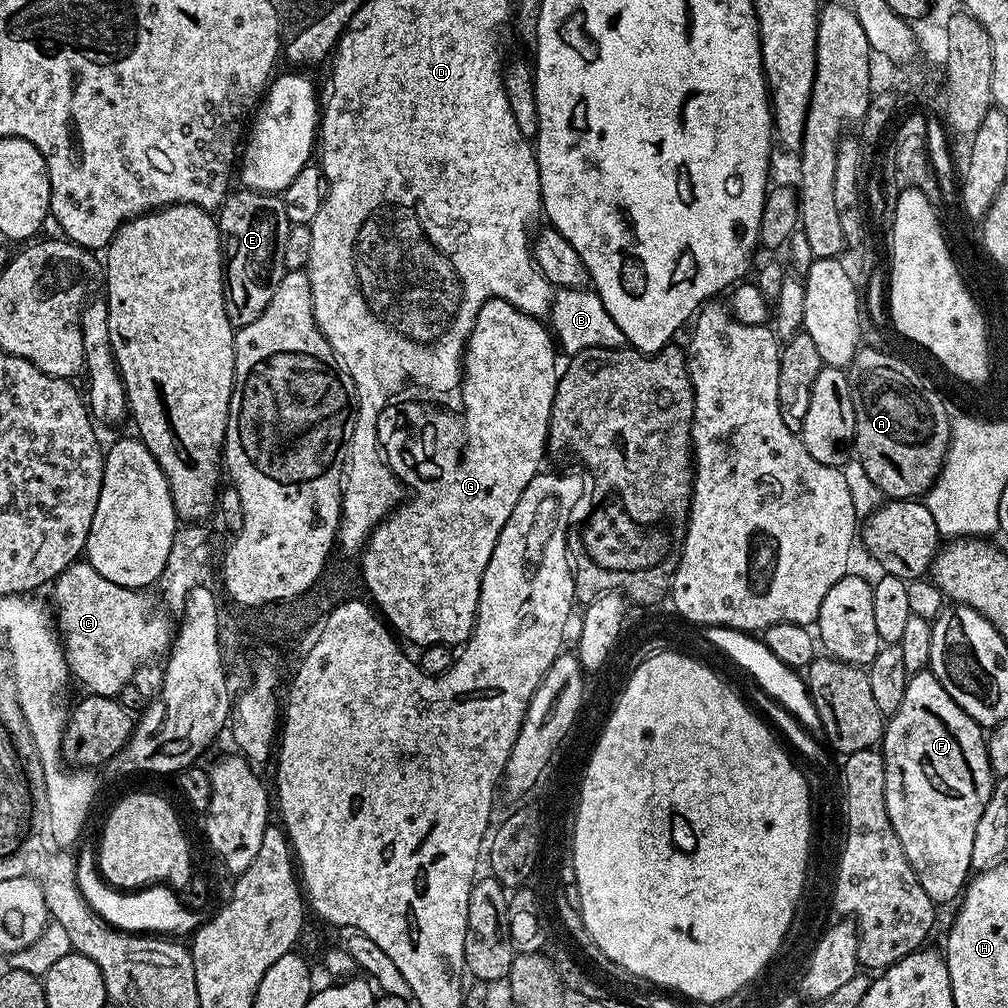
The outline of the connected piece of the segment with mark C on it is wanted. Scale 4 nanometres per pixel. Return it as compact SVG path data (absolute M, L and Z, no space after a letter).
M77 562L56 577L51 585L52 600L56 603L54 624L62 637L64 658L73 677L76 676L88 687L87 691L94 696L119 697L126 685L133 683L133 676L141 664L151 661L155 652L167 653L172 647L174 622L161 601L156 601L148 590L123 588L98 574L94 566L86 562Z

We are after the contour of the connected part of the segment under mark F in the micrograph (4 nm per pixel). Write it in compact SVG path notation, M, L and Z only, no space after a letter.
M931 670L913 672L909 675L906 694L902 694L902 702L898 706L898 710L892 716L887 717L884 726L882 755L884 757L886 814L890 814L890 822L894 826L894 834L898 834L898 842L902 842L902 850L906 854L910 866L914 870L918 882L922 882L922 890L926 890L926 894L932 900L932 903L937 906L948 904L952 899L955 901L963 893L970 879L970 873L973 871L970 853L974 847L974 830L978 827L978 818L982 818L982 810L986 810L986 802L990 798L994 783L990 762L986 754L986 746L984 745L985 739L985 729L976 724L974 718L970 718L970 714L966 714L966 710L962 710L962 706L958 706L958 702L954 702L954 698L950 698L950 694L946 694L942 682L938 682L938 678Z

